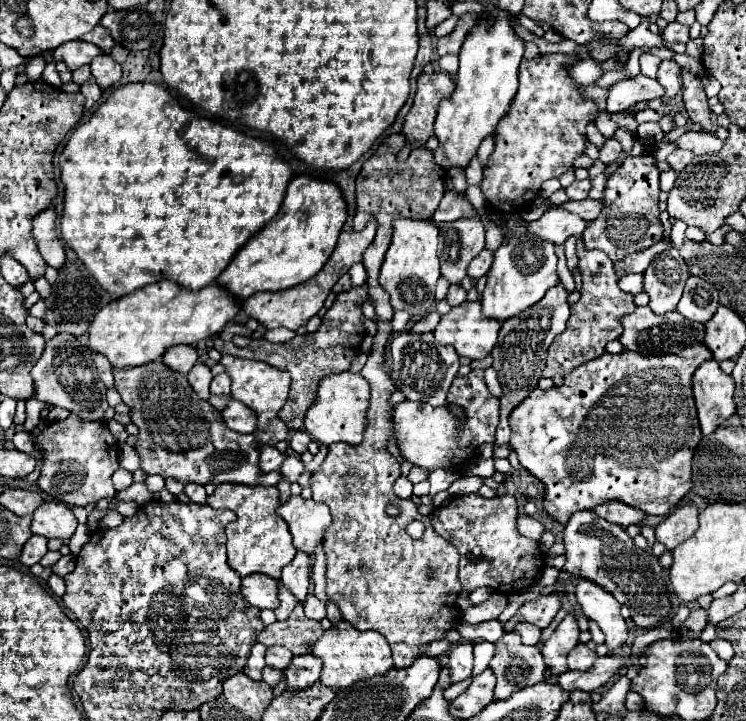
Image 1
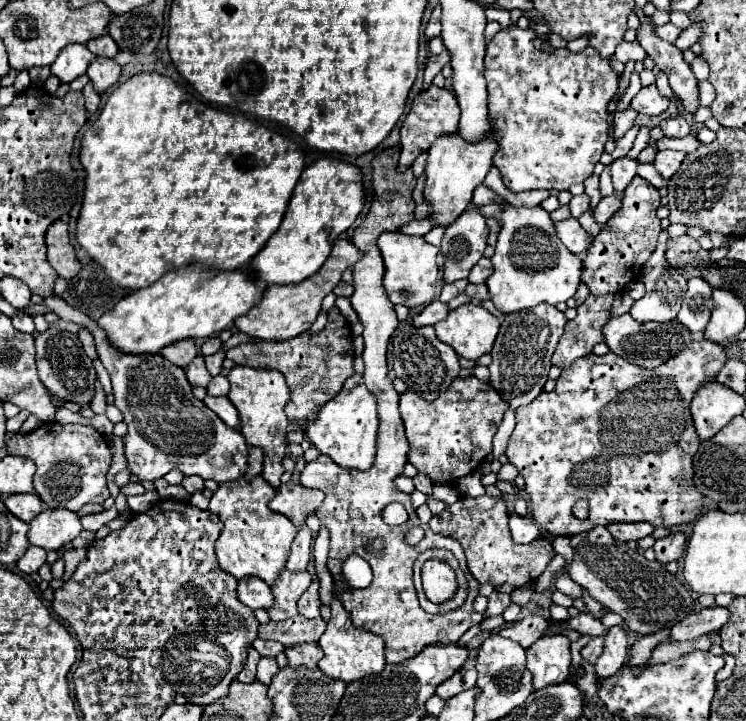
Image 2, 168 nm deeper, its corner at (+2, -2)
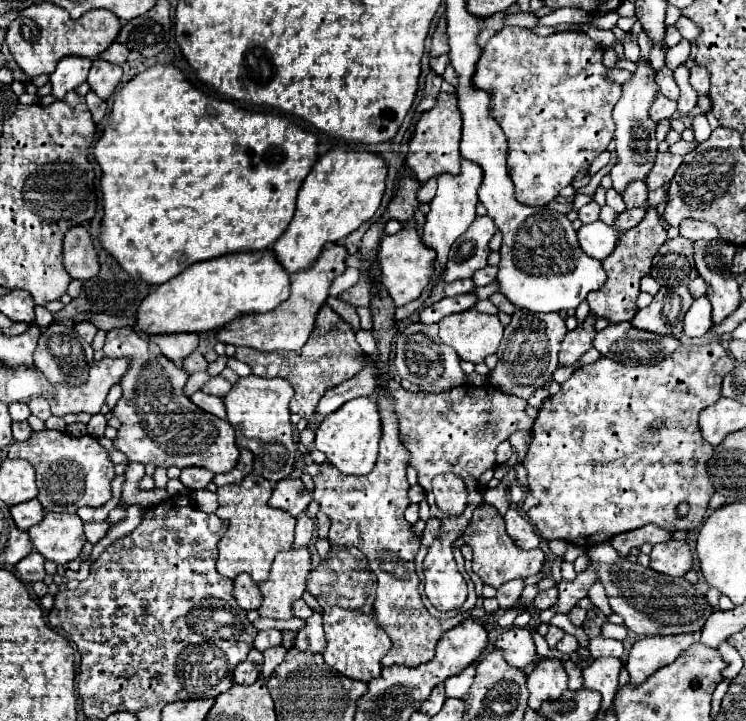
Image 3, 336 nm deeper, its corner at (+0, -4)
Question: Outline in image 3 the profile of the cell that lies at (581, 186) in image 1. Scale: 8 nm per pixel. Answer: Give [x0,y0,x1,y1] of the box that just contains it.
[578,201,600,223]

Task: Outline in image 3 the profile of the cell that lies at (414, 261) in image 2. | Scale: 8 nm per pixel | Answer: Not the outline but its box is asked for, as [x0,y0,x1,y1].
[378,229,436,307]

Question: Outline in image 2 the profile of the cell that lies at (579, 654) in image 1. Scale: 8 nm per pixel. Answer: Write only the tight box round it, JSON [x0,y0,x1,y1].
[580,637,604,663]

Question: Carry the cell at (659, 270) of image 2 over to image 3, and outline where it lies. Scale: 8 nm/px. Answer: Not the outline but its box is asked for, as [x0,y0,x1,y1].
[632,285,694,335]

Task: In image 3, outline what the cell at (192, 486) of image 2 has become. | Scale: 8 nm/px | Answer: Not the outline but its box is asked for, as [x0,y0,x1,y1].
[180,467,214,489]

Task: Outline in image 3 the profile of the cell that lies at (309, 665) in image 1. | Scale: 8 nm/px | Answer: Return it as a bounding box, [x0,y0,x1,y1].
[296,613,326,653]

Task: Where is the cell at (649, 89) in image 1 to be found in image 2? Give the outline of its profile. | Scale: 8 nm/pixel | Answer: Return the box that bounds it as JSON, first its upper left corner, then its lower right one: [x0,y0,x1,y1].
[630,85,670,117]

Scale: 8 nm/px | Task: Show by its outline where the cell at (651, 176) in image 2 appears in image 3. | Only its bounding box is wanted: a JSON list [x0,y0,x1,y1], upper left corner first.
[610,59,658,193]

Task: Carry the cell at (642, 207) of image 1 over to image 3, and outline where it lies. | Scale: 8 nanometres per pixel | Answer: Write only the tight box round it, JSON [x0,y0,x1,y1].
[586,205,666,323]

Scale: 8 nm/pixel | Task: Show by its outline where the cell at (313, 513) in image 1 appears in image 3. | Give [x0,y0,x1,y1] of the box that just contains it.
[268,479,312,517]

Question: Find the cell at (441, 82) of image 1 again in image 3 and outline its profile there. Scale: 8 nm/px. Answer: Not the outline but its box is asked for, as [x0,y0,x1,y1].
[406,93,462,181]

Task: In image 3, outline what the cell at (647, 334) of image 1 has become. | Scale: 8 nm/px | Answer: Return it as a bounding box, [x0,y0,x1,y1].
[594,323,682,367]

